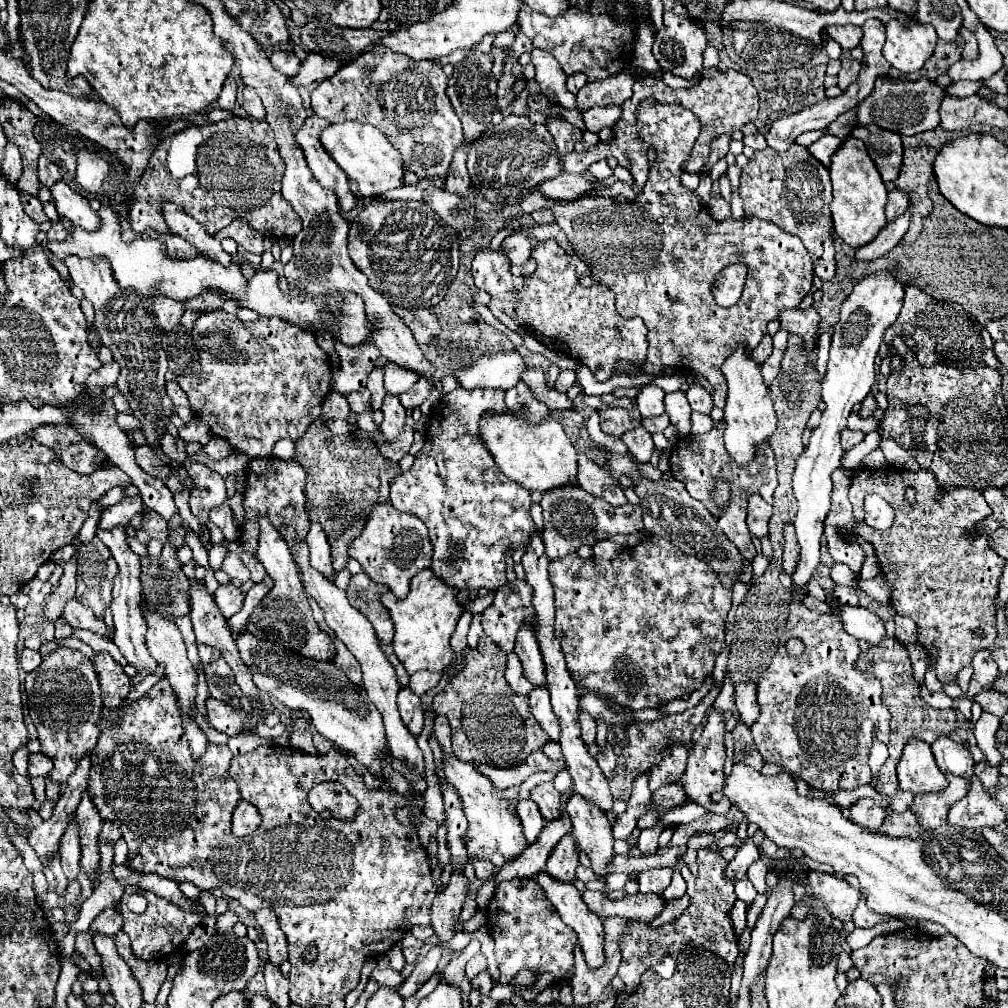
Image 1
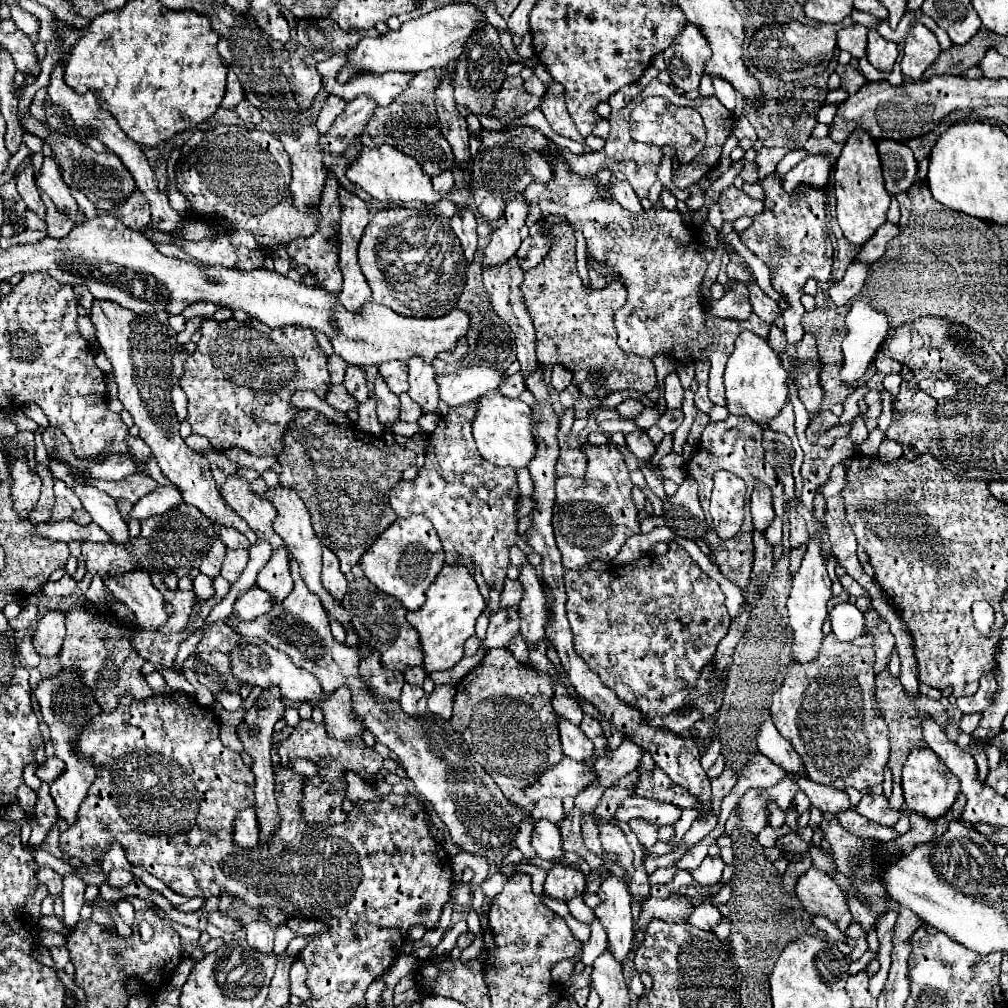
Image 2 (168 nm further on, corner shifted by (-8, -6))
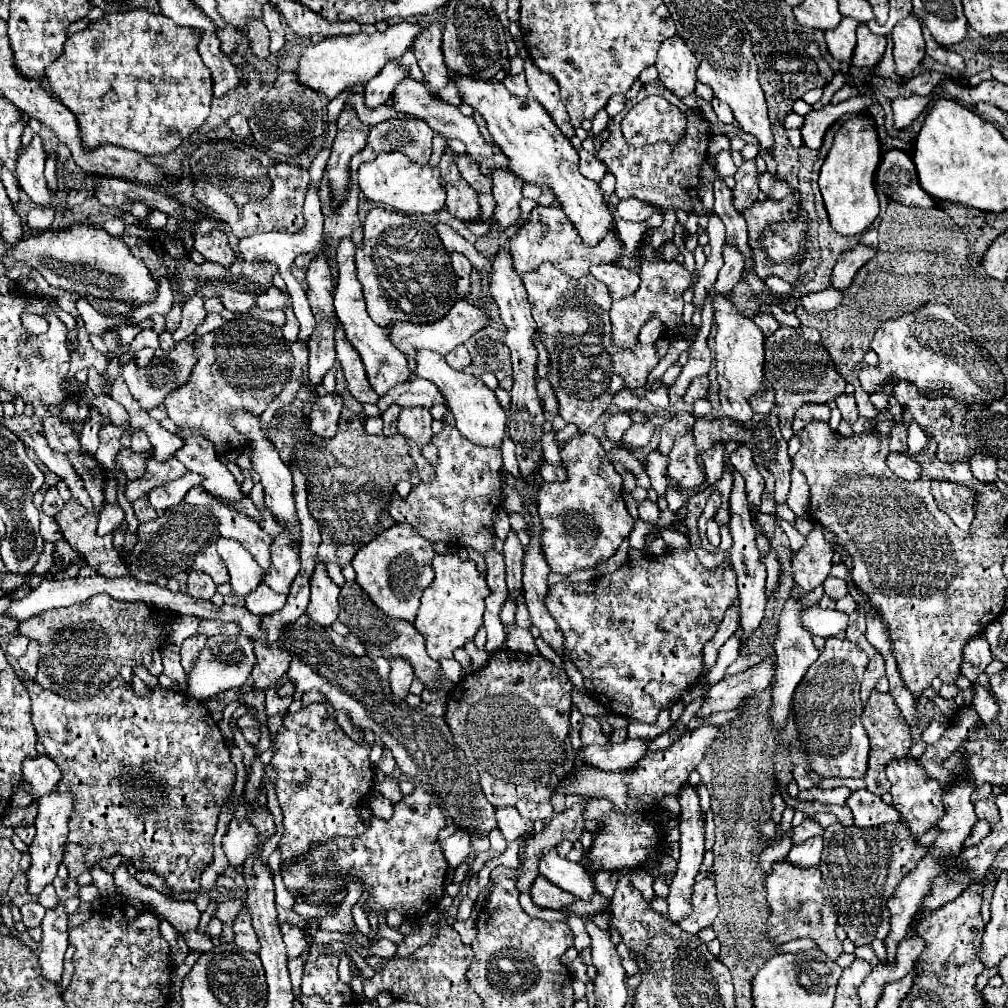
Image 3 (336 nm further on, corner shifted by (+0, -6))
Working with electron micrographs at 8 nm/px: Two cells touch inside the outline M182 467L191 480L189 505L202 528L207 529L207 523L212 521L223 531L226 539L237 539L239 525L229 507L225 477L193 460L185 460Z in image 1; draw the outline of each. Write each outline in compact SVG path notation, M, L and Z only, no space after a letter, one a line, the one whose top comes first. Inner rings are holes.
M185 460L182 467L185 468L191 480L189 487L191 511L201 522L202 528L207 529L207 523L210 521L209 510L228 501L225 477L193 460Z
M223 502L221 505L217 505L216 508L210 509L208 518L210 521L215 523L226 539L237 539L238 538L238 524L235 523L234 513L229 507L229 502Z

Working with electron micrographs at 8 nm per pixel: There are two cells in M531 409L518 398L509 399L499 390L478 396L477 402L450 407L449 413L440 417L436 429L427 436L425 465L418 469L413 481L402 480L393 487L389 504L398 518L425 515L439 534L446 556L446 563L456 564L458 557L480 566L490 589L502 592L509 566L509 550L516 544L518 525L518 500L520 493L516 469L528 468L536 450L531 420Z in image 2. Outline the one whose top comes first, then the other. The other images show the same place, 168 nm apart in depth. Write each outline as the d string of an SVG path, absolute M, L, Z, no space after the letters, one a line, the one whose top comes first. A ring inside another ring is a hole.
M499 390L478 396L476 405L477 410L474 411L471 428L480 456L498 467L510 466L515 470L528 468L536 450L531 420L532 407L518 398L505 397Z
M476 402L450 407L449 413L440 417L436 429L427 436L425 443L425 465L418 469L413 481L402 480L393 487L389 495L389 504L398 518L405 519L410 515L425 515L439 534L446 556L446 563L456 564L458 557L480 566L482 575L490 589L502 592L509 566L509 550L516 544L518 525L518 500L520 493L513 467L498 467L480 456L474 443L472 428Z

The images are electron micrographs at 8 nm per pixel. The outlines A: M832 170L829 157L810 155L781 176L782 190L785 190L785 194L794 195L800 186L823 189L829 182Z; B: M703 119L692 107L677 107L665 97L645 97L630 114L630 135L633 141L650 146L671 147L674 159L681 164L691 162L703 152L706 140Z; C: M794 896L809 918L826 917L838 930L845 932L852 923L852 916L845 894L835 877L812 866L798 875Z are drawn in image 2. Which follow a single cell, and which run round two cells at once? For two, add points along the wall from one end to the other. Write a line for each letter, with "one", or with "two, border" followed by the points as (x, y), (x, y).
A: one
B: one
C: one

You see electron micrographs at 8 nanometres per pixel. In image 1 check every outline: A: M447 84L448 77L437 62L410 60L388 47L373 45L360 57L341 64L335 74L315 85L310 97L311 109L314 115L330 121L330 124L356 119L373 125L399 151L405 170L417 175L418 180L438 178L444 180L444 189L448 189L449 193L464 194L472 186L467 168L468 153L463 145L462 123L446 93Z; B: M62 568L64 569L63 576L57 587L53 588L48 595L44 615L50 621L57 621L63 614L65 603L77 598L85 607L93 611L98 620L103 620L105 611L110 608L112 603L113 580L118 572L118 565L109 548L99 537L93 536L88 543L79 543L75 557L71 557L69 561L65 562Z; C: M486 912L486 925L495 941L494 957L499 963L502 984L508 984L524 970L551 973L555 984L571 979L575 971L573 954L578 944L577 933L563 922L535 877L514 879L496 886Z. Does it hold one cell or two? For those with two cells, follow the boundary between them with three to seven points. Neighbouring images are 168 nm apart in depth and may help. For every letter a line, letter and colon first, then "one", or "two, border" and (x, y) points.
A: two, border (462, 145), (458, 145), (453, 150), (446, 180)
B: two, border (77, 549), (76, 573), (76, 597)
C: one

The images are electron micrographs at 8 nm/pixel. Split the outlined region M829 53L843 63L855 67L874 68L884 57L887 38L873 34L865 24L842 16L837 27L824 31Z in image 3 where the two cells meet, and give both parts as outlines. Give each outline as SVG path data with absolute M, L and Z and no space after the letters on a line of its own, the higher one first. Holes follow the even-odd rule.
M842 16L837 27L824 31L828 51L837 61L851 64L858 25L860 24L855 19Z
M865 24L857 26L856 47L852 56L851 64L855 67L874 68L884 57L887 46L887 38L873 34Z

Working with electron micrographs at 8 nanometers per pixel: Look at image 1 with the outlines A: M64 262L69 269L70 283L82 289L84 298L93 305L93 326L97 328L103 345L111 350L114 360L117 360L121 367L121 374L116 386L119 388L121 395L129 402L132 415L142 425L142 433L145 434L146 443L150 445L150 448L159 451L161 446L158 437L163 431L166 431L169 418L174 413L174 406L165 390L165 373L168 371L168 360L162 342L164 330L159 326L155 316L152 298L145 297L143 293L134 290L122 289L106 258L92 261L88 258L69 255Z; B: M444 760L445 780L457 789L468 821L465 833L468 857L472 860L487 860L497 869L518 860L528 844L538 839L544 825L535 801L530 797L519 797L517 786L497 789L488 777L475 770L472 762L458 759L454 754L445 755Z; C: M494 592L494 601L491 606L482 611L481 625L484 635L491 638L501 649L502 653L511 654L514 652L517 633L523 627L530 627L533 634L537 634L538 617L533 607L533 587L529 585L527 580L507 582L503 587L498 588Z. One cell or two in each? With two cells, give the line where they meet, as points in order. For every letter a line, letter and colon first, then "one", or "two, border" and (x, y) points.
A: one
B: two, border (522, 798), (517, 802), (515, 810), (522, 826), (522, 833), (528, 843)
C: one

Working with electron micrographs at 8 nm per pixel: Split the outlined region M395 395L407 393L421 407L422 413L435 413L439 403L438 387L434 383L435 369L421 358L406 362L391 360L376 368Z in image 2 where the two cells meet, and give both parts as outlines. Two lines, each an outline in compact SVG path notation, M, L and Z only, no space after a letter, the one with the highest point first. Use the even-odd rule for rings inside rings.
M421 358L408 359L408 382L410 383L407 395L421 407L422 413L435 413L439 403L438 387L434 383L435 369Z
M391 360L381 363L376 369L385 380L389 391L397 396L408 391L410 383L408 382L407 362Z

